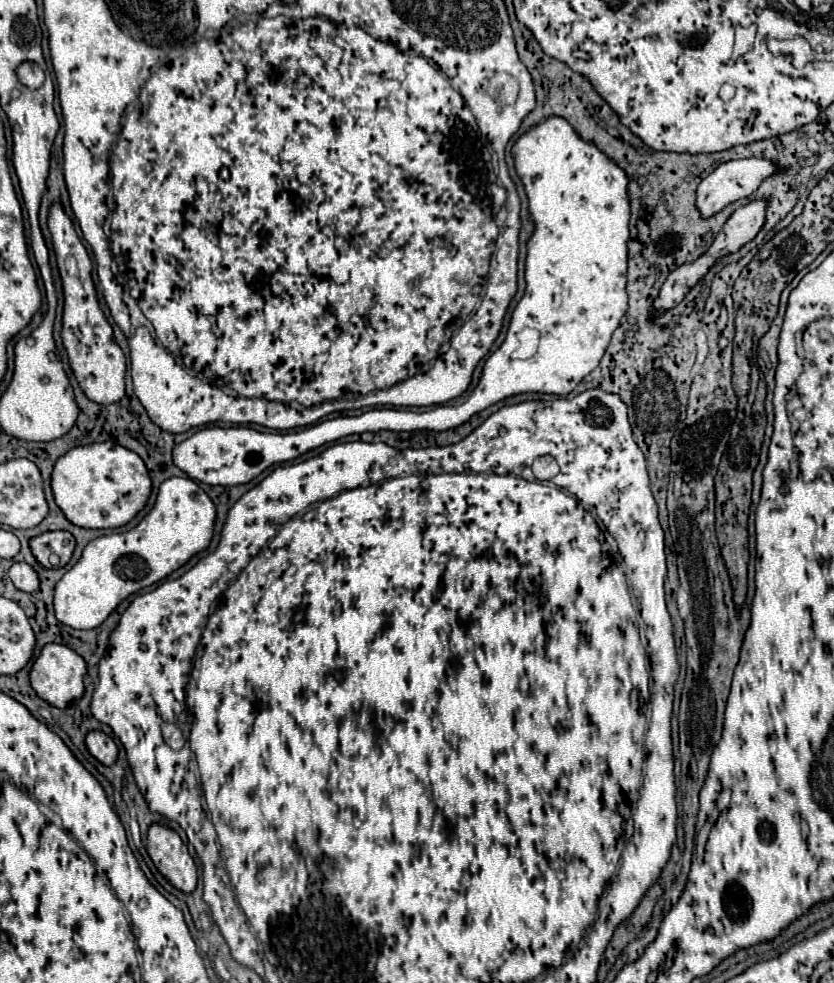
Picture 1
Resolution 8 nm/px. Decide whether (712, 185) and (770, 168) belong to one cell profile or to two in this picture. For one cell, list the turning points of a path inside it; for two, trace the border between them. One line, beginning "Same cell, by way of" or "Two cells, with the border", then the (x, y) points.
Same cell, by way of (717, 179)

